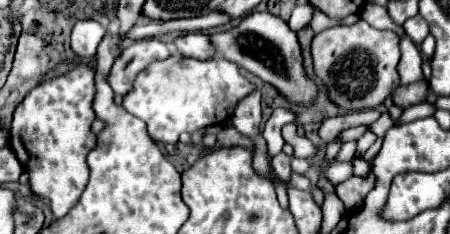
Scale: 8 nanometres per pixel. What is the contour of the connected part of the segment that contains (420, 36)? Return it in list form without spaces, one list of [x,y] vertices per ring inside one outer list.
[[[414,16],[408,22],[404,22],[404,32],[416,42],[420,44],[426,36],[428,36],[428,24],[424,22],[422,16]]]

